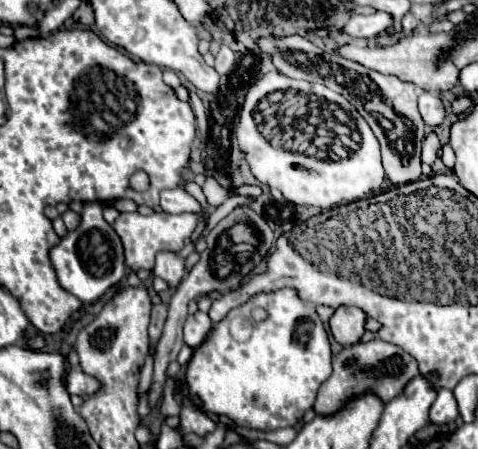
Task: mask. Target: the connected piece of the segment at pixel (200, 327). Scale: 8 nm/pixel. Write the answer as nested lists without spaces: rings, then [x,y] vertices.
[[[195,312],[193,316],[189,316],[185,322],[185,344],[191,348],[197,348],[209,334],[211,326],[213,322],[205,312]]]

